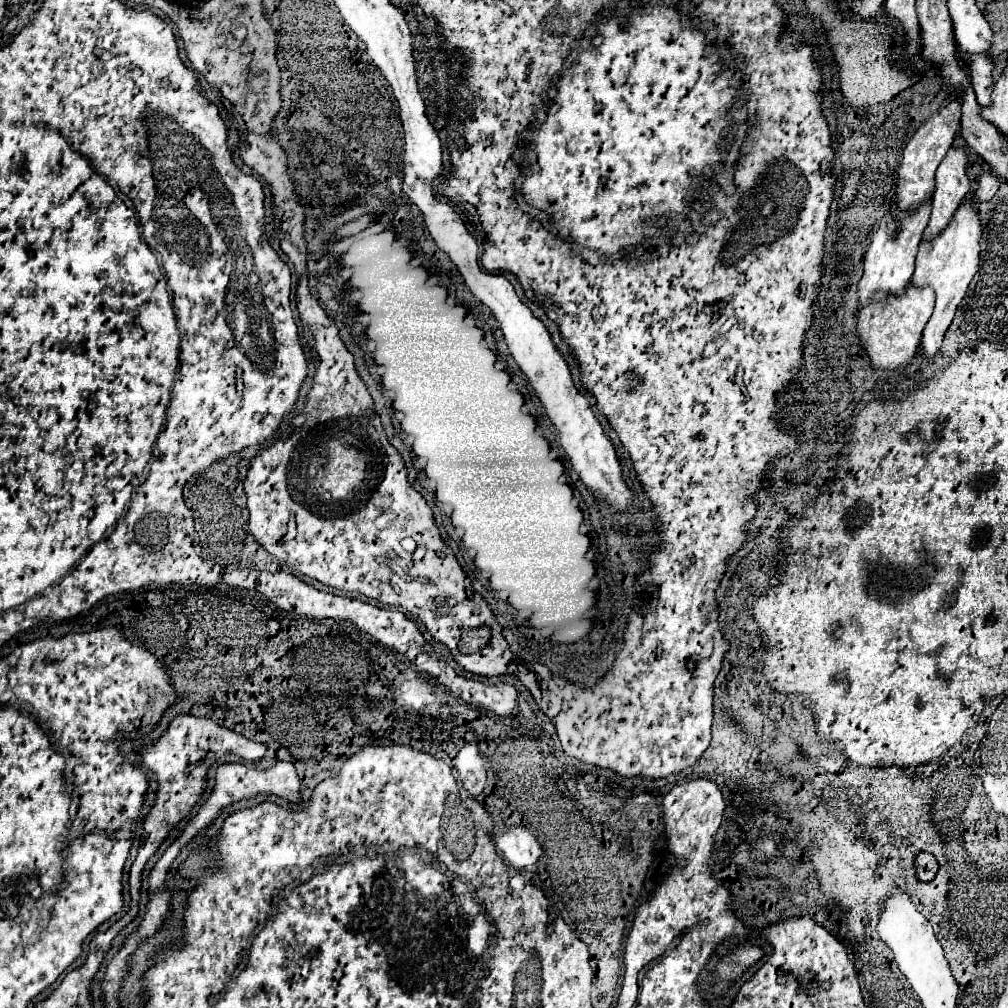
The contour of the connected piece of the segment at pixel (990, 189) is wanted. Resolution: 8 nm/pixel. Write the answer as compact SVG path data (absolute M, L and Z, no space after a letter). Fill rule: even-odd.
M985 170L981 174L981 178L979 178L977 190L971 194L971 200L975 200L975 202L987 202L987 200L991 200L1001 182L1003 182L1003 178L997 176L993 170Z

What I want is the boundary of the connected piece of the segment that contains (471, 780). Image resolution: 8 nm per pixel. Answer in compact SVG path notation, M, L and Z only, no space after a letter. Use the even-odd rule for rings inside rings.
M467 744L455 758L455 768L459 772L459 780L463 782L463 788L467 794L477 798L483 794L487 780L487 770L485 770L485 756L479 752L477 744Z

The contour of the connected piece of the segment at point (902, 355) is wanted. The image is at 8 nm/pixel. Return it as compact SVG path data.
M907 284L907 292L903 292L903 296L891 296L891 300L875 300L875 304L861 308L857 336L865 346L871 366L883 370L899 370L907 366L919 346L921 332L933 314L933 306L933 288L915 288L913 284Z

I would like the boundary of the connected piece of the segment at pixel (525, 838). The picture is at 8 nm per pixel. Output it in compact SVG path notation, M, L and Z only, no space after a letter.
M505 826L505 832L493 832L493 840L503 858L515 868L527 868L535 864L543 850L527 826Z

